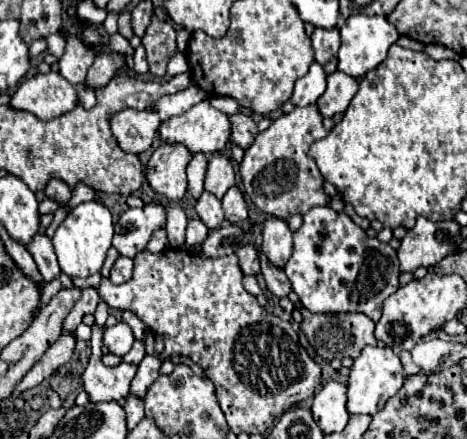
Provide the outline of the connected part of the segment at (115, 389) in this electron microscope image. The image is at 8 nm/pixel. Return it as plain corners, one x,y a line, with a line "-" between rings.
98,324
92,326
92,338
90,338
92,356
82,374
82,382
84,382
84,390
90,394
90,402
102,402
102,400
120,402
122,398
128,396
134,368
132,364
120,364
116,368
108,368
102,362
104,330
106,330
104,326
98,326

